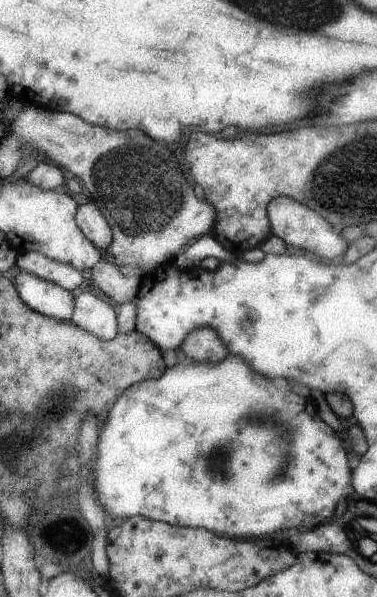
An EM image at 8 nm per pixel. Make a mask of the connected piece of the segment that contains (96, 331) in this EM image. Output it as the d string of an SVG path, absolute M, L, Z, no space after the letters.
M87 291L77 295L76 307L70 322L99 339L113 339L118 332L115 309Z

